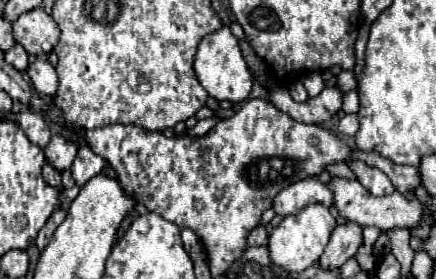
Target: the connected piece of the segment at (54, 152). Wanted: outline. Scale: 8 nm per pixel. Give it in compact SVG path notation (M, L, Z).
M54 134L50 144L44 148L44 156L48 160L48 164L52 164L52 168L56 170L68 170L74 162L74 156L78 152L78 146L70 140L70 138L64 138L60 134Z

